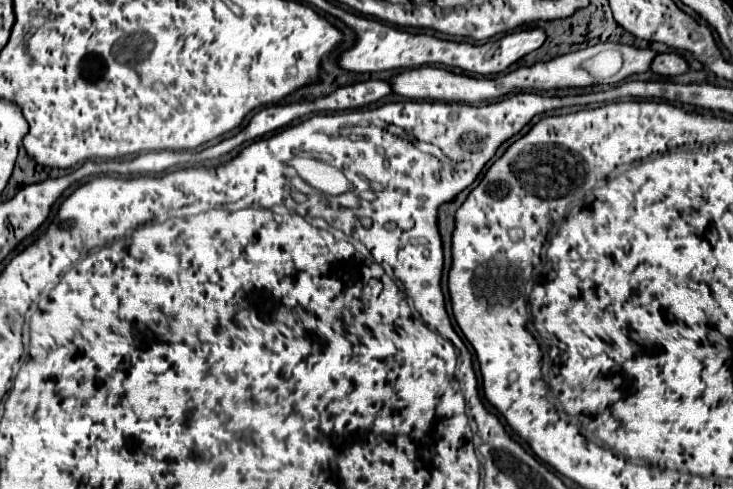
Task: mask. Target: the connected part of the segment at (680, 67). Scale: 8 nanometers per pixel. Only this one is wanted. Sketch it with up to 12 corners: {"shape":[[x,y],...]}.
{"shape":[[675,52],[657,54],[651,72],[679,76],[687,62]]}

